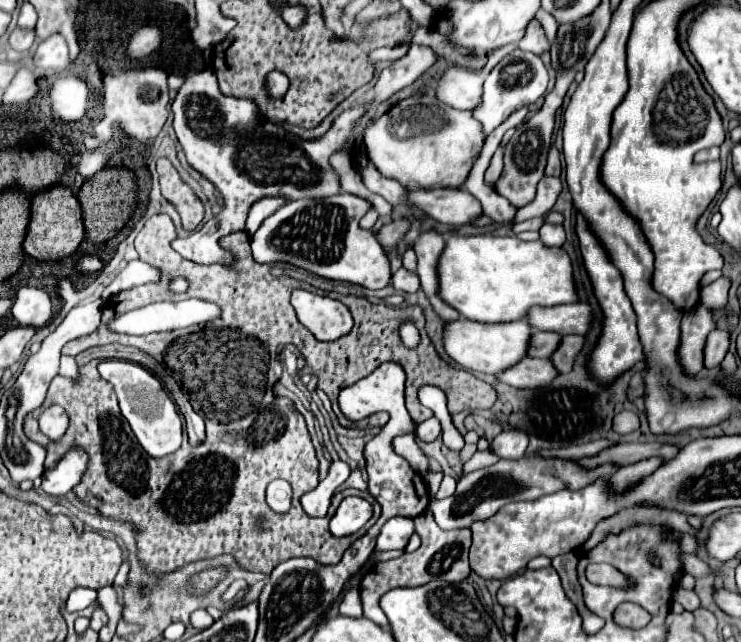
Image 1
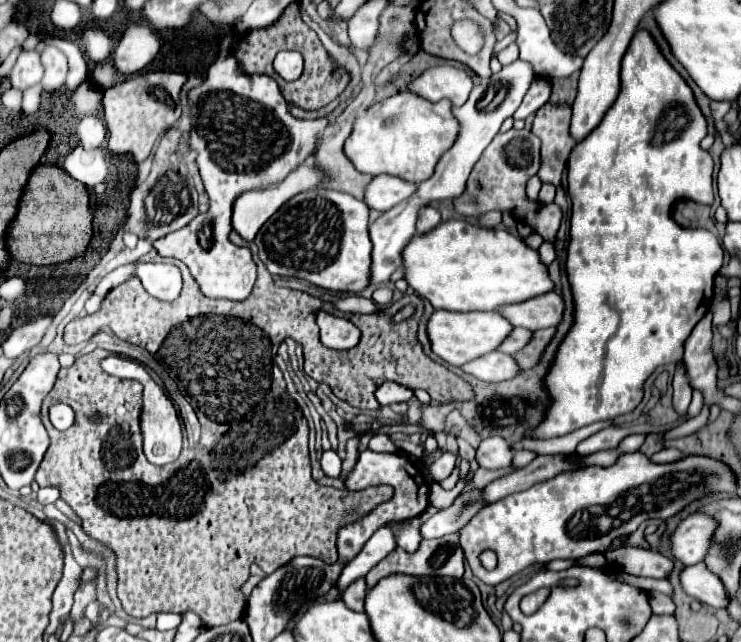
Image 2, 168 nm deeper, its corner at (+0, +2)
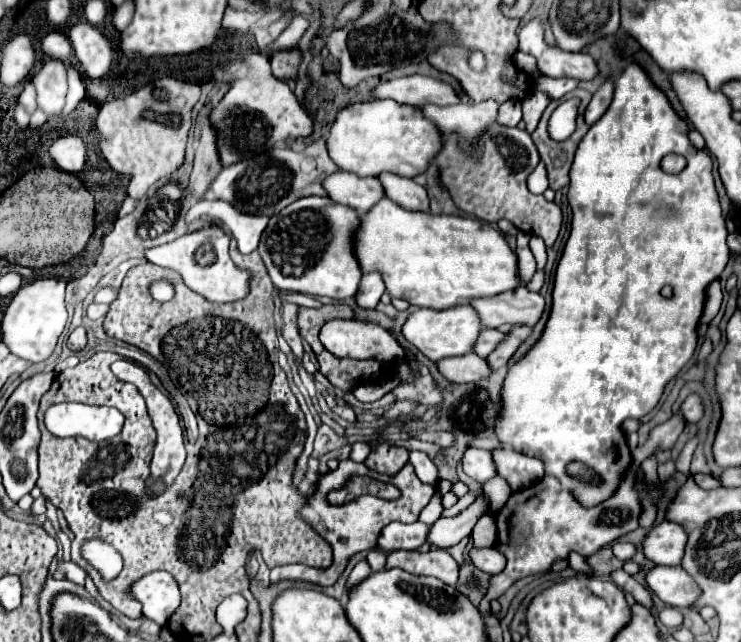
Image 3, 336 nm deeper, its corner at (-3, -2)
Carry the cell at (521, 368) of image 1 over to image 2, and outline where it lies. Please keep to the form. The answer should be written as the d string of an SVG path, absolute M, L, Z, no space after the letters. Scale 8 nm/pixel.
M492 351L492 355L482 355L482 359L474 359L472 363L468 363L468 367L462 369L488 383L508 381L522 373L522 367L516 363L516 359L500 351Z

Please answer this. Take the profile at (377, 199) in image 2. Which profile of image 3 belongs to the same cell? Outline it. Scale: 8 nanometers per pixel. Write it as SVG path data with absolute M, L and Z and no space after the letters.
M347 171L331 173L323 181L323 189L331 201L347 205L359 211L359 215L367 213L383 197L383 189L375 177L359 177Z

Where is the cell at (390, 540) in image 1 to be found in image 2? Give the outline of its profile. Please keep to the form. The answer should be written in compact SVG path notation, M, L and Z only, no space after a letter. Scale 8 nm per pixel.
M390 525L380 527L364 545L364 549L344 567L340 579L338 579L338 599L342 599L344 589L354 583L356 579L364 577L374 565L378 565L386 555L390 555L396 549L396 533Z

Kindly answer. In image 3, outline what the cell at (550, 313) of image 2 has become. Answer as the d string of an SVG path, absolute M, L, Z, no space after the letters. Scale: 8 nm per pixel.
M515 287L493 297L471 299L469 305L477 311L483 327L501 327L505 323L533 327L545 309L545 299L527 291L527 287Z

